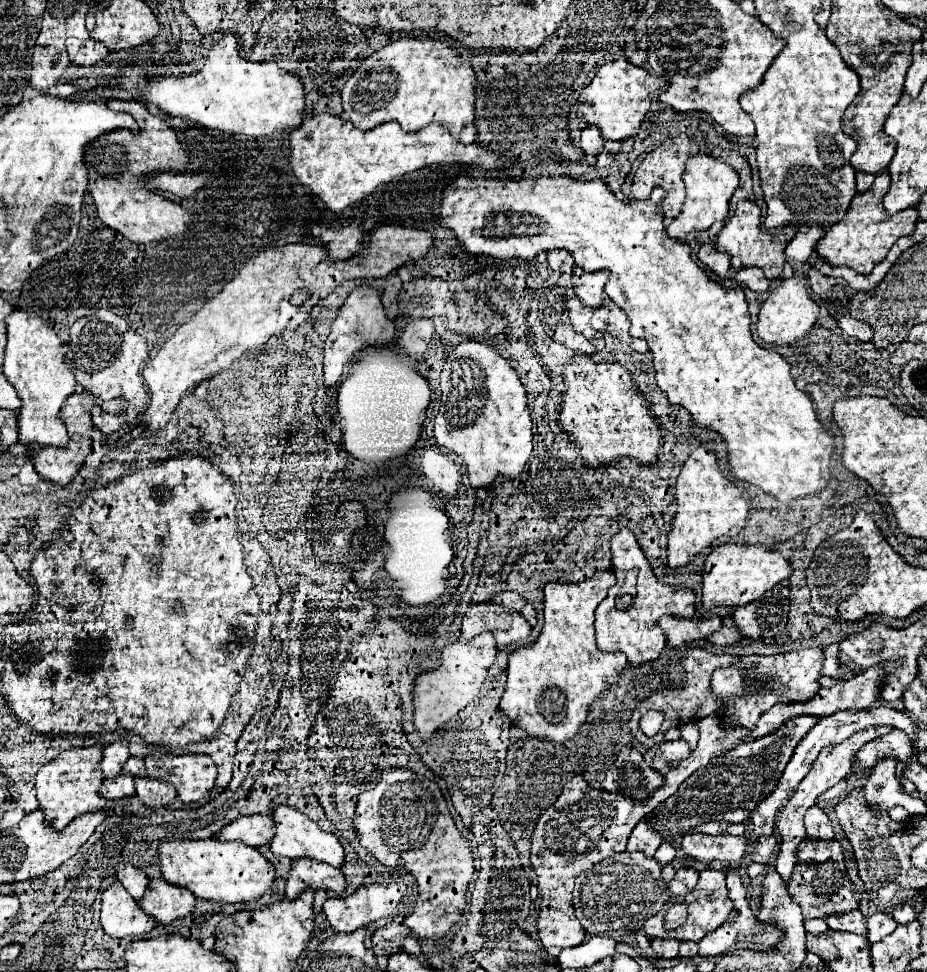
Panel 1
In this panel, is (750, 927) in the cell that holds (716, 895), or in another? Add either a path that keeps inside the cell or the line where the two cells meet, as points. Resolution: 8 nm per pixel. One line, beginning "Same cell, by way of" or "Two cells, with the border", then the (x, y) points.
Two cells, with the border (714, 931), (723, 925), (723, 922), (730, 916), (734, 906), (733, 901), (728, 895), (726, 873)

